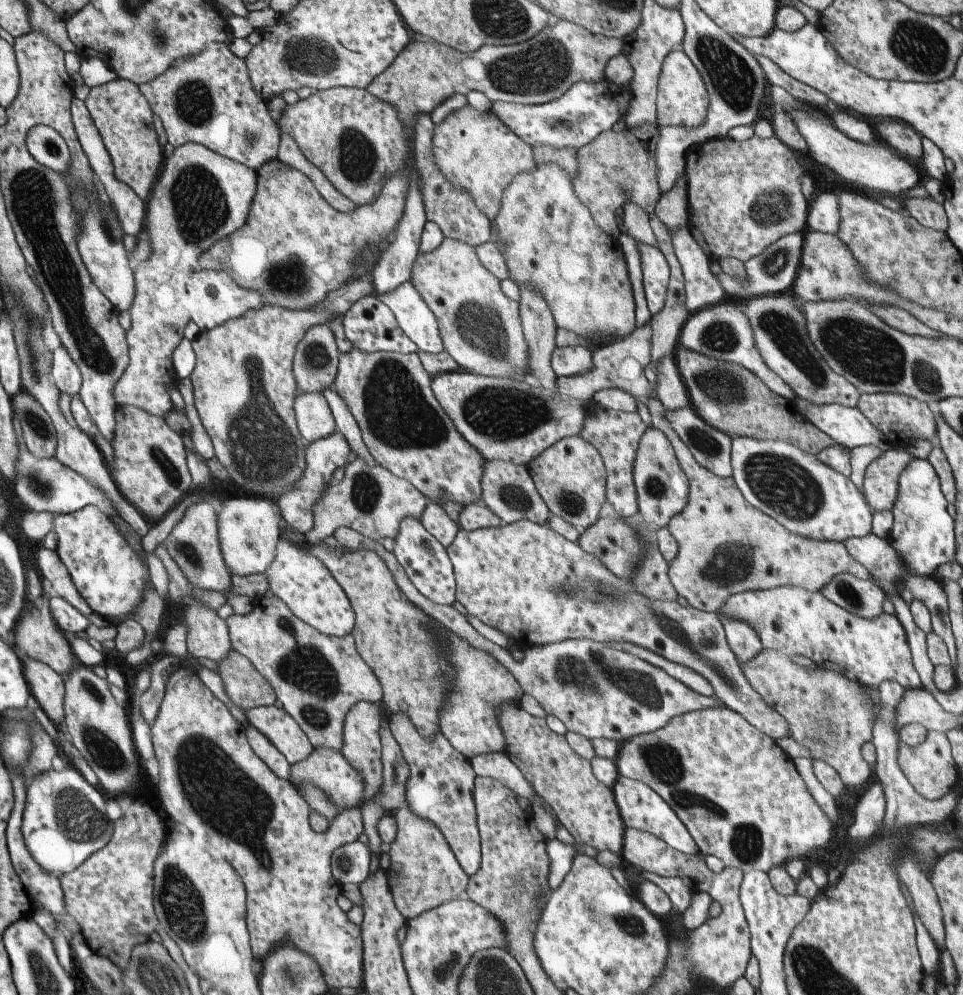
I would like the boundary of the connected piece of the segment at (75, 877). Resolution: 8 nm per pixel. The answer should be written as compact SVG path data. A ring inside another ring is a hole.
M134 799L133 804L125 808L125 813L116 820L112 821L112 823L112 833L110 834L107 844L102 846L99 850L96 850L93 854L91 854L91 856L88 856L77 868L75 868L75 870L59 876L59 882L64 896L65 913L67 913L78 924L79 933L82 935L82 938L84 939L84 942L88 948L91 950L91 952L93 952L93 954L99 955L103 958L108 958L115 966L117 966L117 968L119 968L119 970L123 971L128 966L128 960L130 958L130 952L133 946L147 941L149 934L157 930L158 922L152 905L153 863L157 858L157 855L160 853L170 824L159 819L157 813L155 813L155 811L148 804L139 804L139 802Z

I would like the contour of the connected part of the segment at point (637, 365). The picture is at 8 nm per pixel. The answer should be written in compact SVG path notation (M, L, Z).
M650 320L642 327L634 327L627 337L617 338L615 342L599 346L591 352L592 366L585 373L570 377L557 377L556 390L566 397L577 399L581 402L591 400L594 392L603 389L619 389L630 394L641 404L650 401L654 390L643 375L643 368L650 364L650 350L655 337L650 329Z

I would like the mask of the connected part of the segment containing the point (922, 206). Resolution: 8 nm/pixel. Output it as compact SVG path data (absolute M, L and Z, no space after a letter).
M916 197L902 198L903 212L913 217L922 227L929 227L941 232L947 230L947 221L944 208L932 199Z

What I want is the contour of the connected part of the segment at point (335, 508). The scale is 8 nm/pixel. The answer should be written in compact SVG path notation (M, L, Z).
M355 457L350 464L344 466L343 478L339 482L329 484L321 498L312 508L313 528L306 532L306 543L317 544L321 538L331 536L335 528L345 526L355 530L357 534L378 540L394 538L402 518L418 519L425 508L427 499L412 484L401 477L397 478L386 468L377 464L370 467L363 459Z

